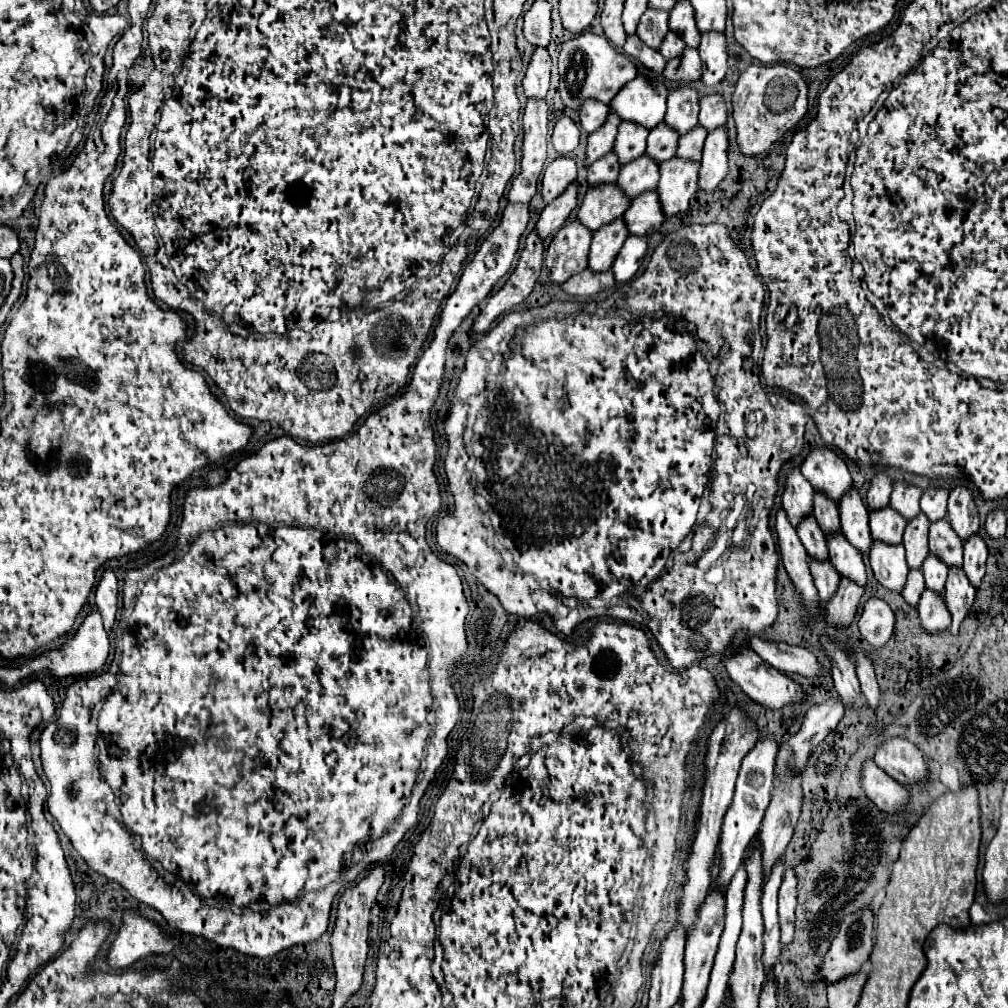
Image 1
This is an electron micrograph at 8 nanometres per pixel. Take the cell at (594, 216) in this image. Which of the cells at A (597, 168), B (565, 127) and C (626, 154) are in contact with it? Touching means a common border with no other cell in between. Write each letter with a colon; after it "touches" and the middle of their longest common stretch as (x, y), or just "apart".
A: touches (603, 182)
B: apart
C: apart

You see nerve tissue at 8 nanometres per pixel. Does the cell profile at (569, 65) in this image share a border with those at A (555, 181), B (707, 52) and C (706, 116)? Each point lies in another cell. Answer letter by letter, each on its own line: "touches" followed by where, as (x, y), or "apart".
A: apart
B: apart
C: apart

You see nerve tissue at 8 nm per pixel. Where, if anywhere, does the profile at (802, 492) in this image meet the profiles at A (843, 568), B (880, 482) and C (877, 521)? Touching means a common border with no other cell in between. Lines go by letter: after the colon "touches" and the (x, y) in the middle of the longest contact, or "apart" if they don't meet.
A: apart
B: apart
C: apart

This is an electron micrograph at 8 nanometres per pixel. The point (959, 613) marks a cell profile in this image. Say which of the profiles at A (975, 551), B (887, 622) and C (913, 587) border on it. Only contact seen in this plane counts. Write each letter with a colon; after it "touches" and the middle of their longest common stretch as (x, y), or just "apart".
A: touches (968, 577)
B: apart
C: apart

